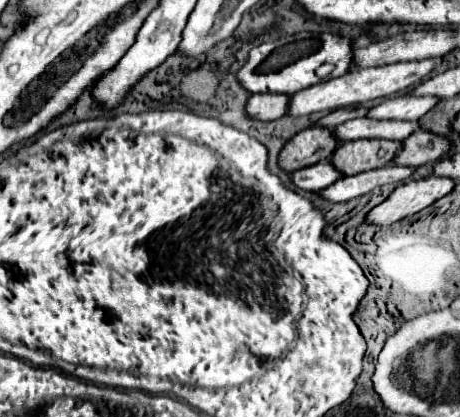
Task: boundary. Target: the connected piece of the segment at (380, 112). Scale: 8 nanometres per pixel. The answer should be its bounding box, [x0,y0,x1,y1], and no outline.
[367,95,437,121]

